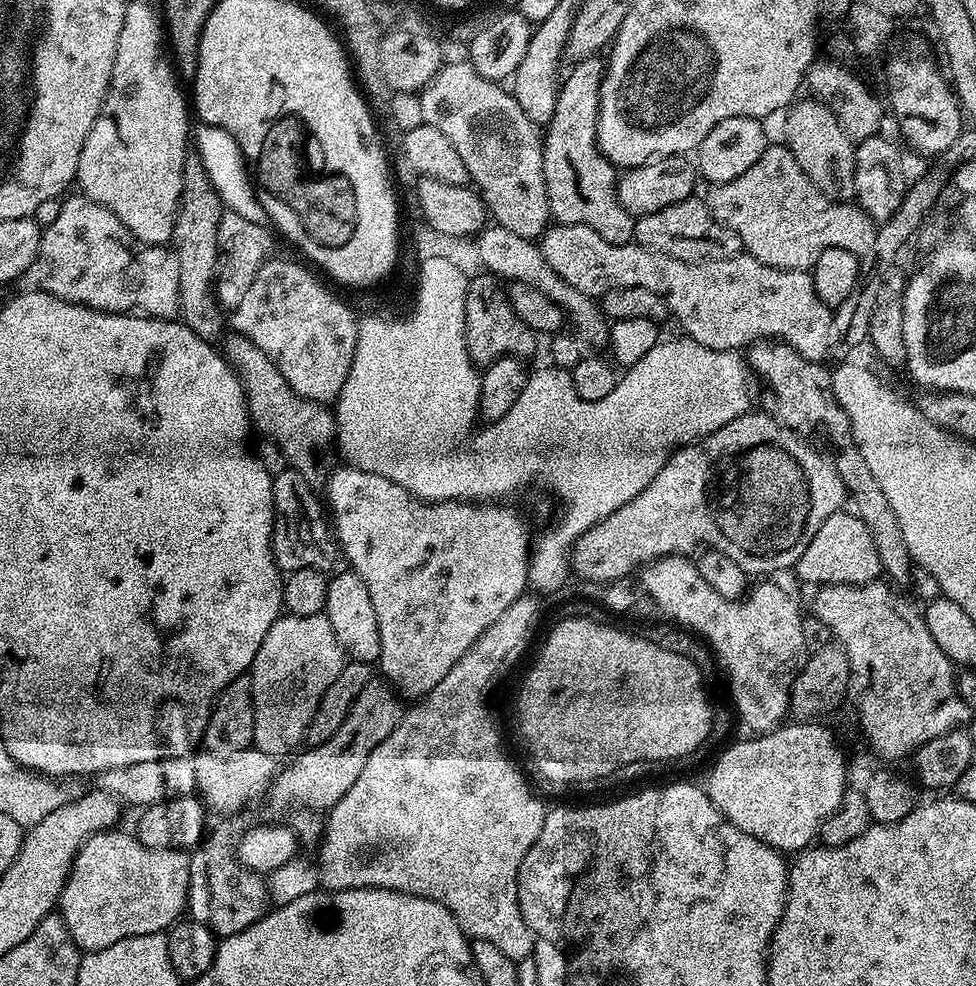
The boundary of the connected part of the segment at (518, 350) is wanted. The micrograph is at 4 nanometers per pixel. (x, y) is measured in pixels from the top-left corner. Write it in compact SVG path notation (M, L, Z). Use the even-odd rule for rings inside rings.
M480 274L484 276L473 275L468 281L468 289L464 295L464 337L466 338L466 350L472 363L477 366L487 366L494 363L500 356L519 356L521 358L529 358L536 352L537 333L530 330L530 326L526 326L526 322L522 322L522 318L518 318L518 314L514 314L514 310L508 301L508 294L505 285L501 283L497 277L491 274Z

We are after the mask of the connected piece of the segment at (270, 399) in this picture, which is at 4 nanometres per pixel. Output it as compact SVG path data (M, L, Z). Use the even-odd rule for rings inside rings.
M239 334L225 335L222 342L225 343L223 353L244 388L251 427L264 432L260 434L280 447L288 467L302 474L313 490L323 489L330 475L328 464L335 465L335 460L338 460L335 415L325 405L299 396L290 382L282 378L278 366L274 366L274 362L270 362L270 358L266 358L266 354L254 346L254 342Z

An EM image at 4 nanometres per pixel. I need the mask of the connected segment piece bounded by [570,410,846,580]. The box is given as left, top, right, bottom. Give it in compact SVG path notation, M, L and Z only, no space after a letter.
M749 410L708 436L677 448L642 494L576 539L572 544L571 571L584 580L620 580L632 571L633 575L638 566L651 564L657 556L695 553L696 544L704 544L700 546L705 549L716 548L726 558L734 558L749 574L791 569L800 561L802 550L810 546L810 538L818 534L818 526L846 504L844 483L835 463L827 455L819 456L808 444L811 443L807 439L779 424L767 411Z

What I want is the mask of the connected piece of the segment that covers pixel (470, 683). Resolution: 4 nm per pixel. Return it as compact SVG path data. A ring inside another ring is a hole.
M532 594L519 596L505 610L502 618L495 620L477 638L474 646L470 646L470 650L466 650L466 654L462 654L462 658L458 658L458 662L452 667L450 674L446 674L446 678L442 678L442 682L438 682L438 686L431 688L426 695L419 697L413 703L416 705L409 712L407 709L401 715L398 726L394 726L390 738L386 738L386 742L374 746L374 754L370 754L370 758L366 758L366 766L362 766L362 774L358 774L354 786L350 786L350 790L346 790L346 794L333 808L327 809L326 819L322 824L322 839L318 845L321 889L333 892L350 888L381 888L382 890L398 890L402 894L430 898L442 906L446 906L446 910L450 910L450 914L454 914L454 918L460 929L464 931L465 936L472 940L494 942L494 946L498 946L498 950L502 950L502 954L506 954L506 958L517 962L529 959L536 951L536 935L526 926L520 913L520 903L516 901L516 879L518 870L522 866L522 858L528 856L529 850L534 846L534 842L542 830L546 805L538 797L532 796L523 774L516 769L515 762L508 757L508 752L504 749L504 740L500 737L500 728L496 725L496 716L492 713L492 708L488 703L492 700L492 691L495 690L496 683L523 658L524 651L527 650L528 643L532 640L532 631L535 630L536 623L540 620L540 604L535 599L539 600Z

